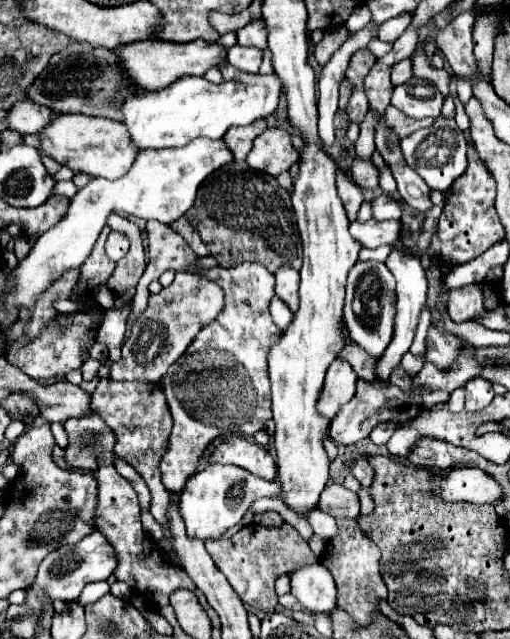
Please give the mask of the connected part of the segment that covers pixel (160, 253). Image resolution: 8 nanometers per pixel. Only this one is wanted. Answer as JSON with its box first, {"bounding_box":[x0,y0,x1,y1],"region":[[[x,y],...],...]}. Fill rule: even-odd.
{"bounding_box":[125,221,197,339],"region":[[[147,221],[145,225],[145,233],[147,233],[147,249],[149,249],[149,263],[147,269],[137,285],[137,293],[133,297],[133,311],[129,315],[127,321],[127,333],[125,339],[129,337],[129,327],[131,323],[145,311],[147,307],[147,297],[149,297],[149,289],[147,285],[151,281],[159,279],[163,271],[167,269],[175,269],[175,271],[189,271],[191,263],[197,259],[197,255],[189,249],[189,245],[185,243],[185,239],[175,233],[171,229],[171,225],[159,223],[159,221]]]}

